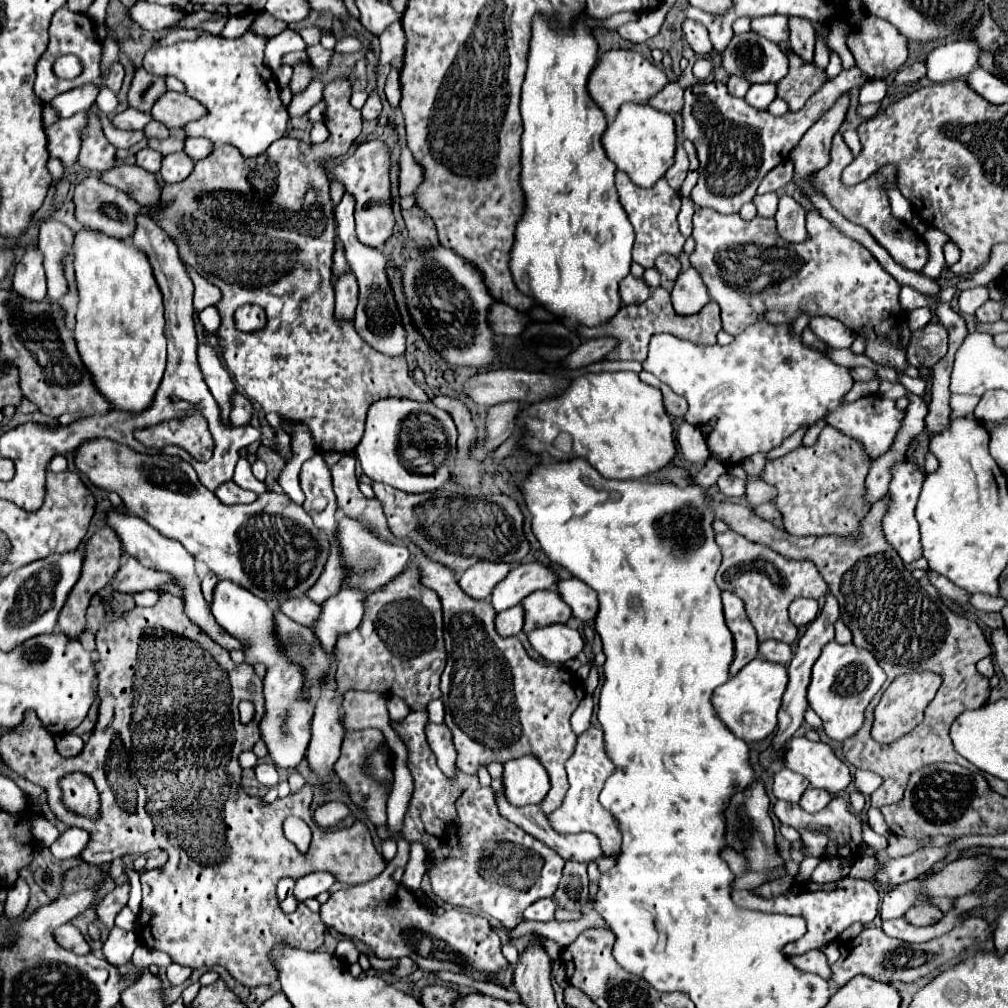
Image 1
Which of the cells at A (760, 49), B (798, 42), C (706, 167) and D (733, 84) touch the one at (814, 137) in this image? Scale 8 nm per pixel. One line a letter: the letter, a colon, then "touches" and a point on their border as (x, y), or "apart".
A: apart
B: apart
C: touches (815, 122)
D: apart

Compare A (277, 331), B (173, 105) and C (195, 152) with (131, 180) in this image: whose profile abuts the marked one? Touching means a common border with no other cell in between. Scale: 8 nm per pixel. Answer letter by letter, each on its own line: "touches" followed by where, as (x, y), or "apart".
A: touches (129, 192)
B: apart
C: apart

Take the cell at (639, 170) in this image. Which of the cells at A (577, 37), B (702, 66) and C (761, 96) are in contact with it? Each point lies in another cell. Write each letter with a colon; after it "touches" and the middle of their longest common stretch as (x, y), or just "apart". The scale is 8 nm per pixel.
A: touches (604, 149)
B: apart
C: apart

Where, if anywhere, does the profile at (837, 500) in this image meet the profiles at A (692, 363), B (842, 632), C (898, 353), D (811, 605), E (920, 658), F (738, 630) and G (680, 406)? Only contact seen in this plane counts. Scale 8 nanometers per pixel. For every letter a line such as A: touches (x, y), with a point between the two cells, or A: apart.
A: touches (853, 437)
B: apart
C: apart
D: apart
E: touches (829, 535)
F: apart
G: apart

